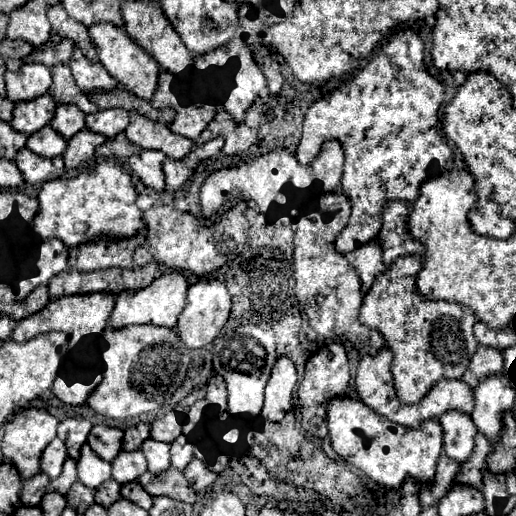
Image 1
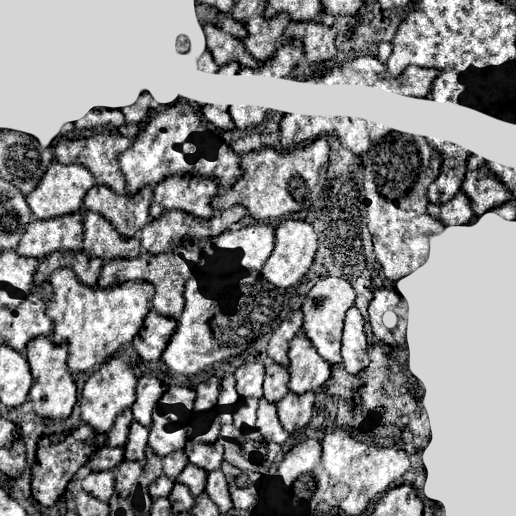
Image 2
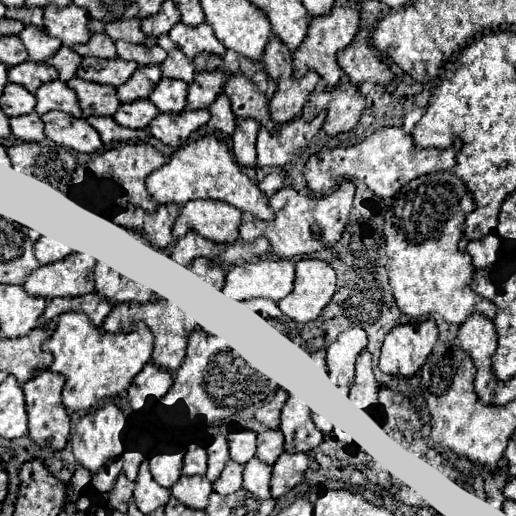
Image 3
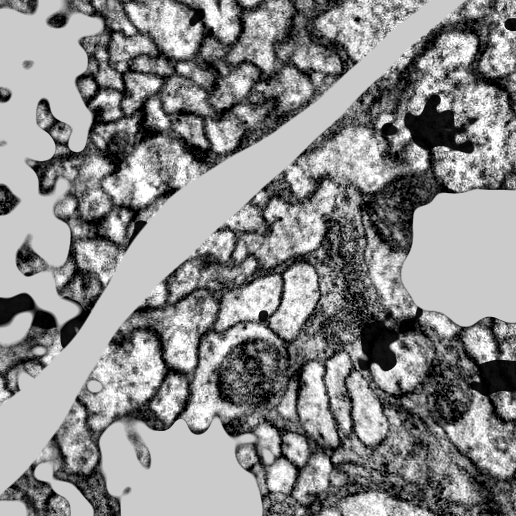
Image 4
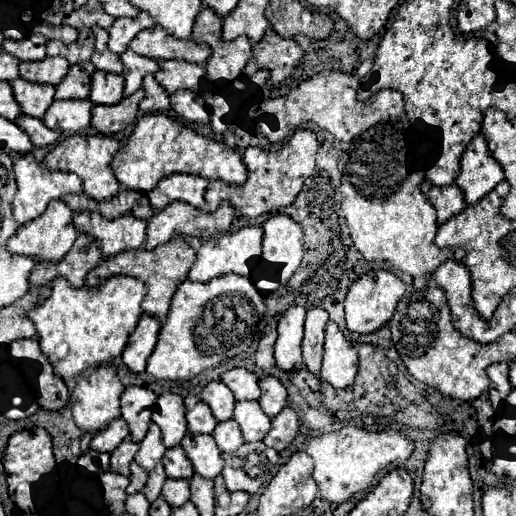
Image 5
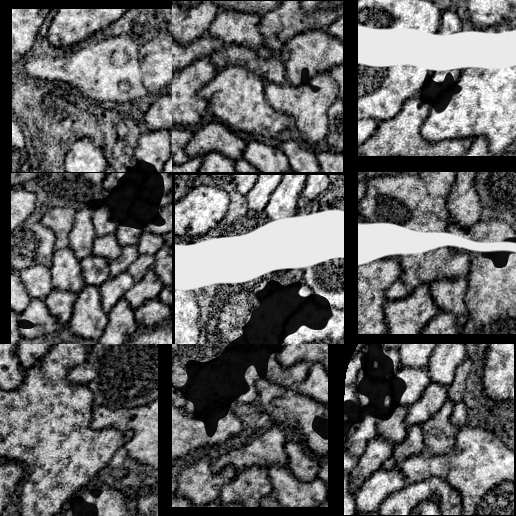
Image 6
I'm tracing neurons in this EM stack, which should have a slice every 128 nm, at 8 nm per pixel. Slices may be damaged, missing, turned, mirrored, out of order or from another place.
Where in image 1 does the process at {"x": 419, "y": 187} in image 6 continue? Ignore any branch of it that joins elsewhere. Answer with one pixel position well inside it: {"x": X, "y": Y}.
{"x": 430, "y": 340}

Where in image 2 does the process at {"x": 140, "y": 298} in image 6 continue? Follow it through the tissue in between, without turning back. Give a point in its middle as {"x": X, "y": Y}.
{"x": 134, "y": 447}

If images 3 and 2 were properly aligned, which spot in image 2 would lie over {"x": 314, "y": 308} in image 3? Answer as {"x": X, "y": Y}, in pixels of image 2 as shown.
{"x": 296, "y": 262}

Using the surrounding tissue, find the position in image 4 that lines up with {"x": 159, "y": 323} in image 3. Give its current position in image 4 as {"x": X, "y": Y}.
{"x": 170, "y": 339}

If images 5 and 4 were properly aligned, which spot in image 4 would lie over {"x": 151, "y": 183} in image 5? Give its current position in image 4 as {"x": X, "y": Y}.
{"x": 146, "y": 192}

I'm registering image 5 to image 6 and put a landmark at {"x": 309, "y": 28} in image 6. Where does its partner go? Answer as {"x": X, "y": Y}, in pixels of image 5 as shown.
{"x": 56, "y": 247}

